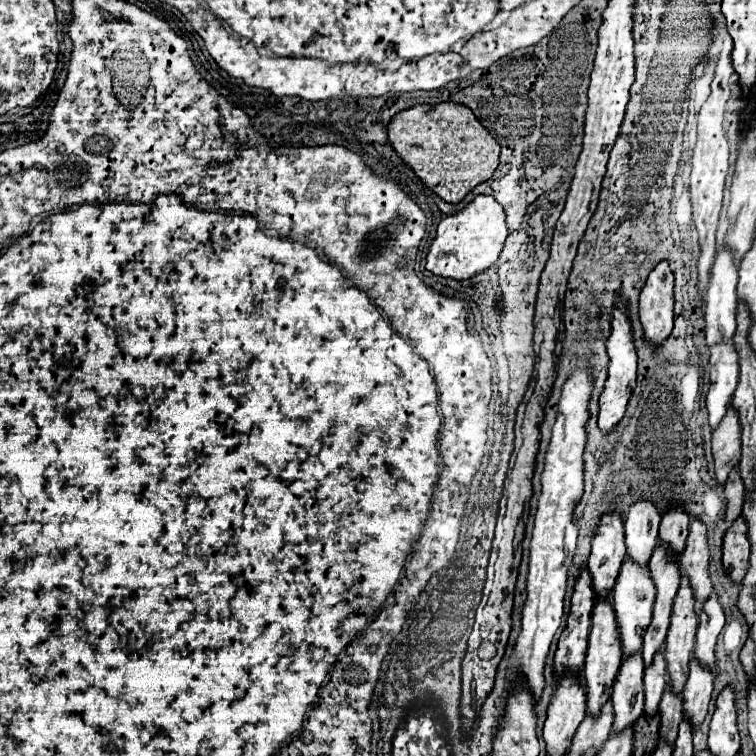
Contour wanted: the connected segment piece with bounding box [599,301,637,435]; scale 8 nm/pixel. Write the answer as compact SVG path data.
M617 301L615 311L613 311L613 331L611 331L609 341L607 341L607 353L609 353L609 377L607 377L605 389L599 397L599 407L601 407L601 411L599 411L599 429L605 435L615 431L615 427L623 419L623 415L627 411L631 391L635 389L635 373L637 373L637 353L635 353L633 339L631 339L631 325L627 321L625 305L621 301Z

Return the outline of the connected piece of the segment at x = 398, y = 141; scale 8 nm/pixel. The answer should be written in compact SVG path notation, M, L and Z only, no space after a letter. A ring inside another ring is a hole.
M437 103L437 105L415 105L397 113L387 127L387 137L393 151L415 171L415 175L435 191L447 203L459 203L473 187L487 181L499 163L499 143L493 135L477 121L473 111L459 103Z

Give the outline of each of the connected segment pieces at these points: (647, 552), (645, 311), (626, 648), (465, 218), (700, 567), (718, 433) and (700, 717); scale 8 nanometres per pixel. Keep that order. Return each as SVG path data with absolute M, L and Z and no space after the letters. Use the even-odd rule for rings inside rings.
M651 501L631 505L625 517L627 557L641 567L647 567L657 547L657 531L659 531L657 517L659 513L655 513L655 507L651 505Z
M661 261L647 277L639 295L639 319L645 341L659 347L673 331L673 271Z
M625 559L623 565L621 565L621 571L619 571L615 589L611 591L611 597L613 597L615 619L617 619L617 625L619 625L619 641L621 641L623 659L627 659L627 657L631 657L633 653L639 653L639 651L643 649L643 633L645 633L645 629L649 627L649 621L651 621L651 609L653 609L653 599L655 599L655 587L653 587L649 569L647 569L647 573L639 573L639 569L635 569L635 565L631 565L631 563Z
M477 195L465 209L441 219L425 267L441 277L453 277L457 281L469 279L497 261L505 239L507 225L503 207L491 195Z
M693 519L689 525L685 551L679 557L679 571L681 571L681 577L689 579L697 603L705 603L713 591L707 567L709 567L707 531L701 521Z
M729 409L727 417L723 417L719 429L715 429L713 439L713 459L715 459L715 479L717 483L725 483L729 471L741 459L741 437L739 437L739 419L735 411Z
M691 659L691 671L687 685L683 689L683 717L693 725L699 727L707 717L707 707L711 701L715 675L707 669L699 667L699 661Z

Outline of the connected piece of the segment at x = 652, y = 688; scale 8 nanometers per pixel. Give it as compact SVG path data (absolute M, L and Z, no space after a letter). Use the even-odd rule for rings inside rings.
M659 651L655 655L655 661L651 663L651 669L645 669L645 717L651 719L655 717L657 709L659 709L659 701L661 701L661 695L667 687L667 681L665 681L665 657L663 657L663 651Z

